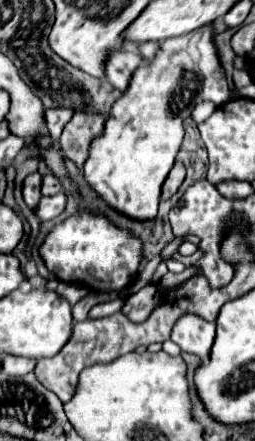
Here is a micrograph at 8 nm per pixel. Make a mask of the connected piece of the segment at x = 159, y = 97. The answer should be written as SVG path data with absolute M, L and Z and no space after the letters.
M206 24L196 32L160 42L152 64L136 70L128 92L122 92L112 106L102 134L92 140L84 178L118 212L136 220L154 218L158 214L160 188L184 140L184 120L198 102L228 102L230 88L214 36L214 26Z

